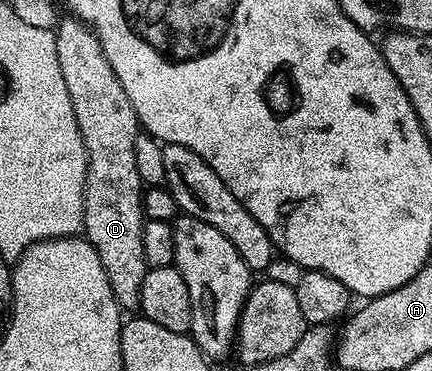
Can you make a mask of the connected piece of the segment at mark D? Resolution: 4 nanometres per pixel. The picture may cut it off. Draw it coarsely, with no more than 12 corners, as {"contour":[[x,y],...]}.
{"contour":[[59,21],[84,224],[126,312],[147,272],[140,123],[94,31]]}

